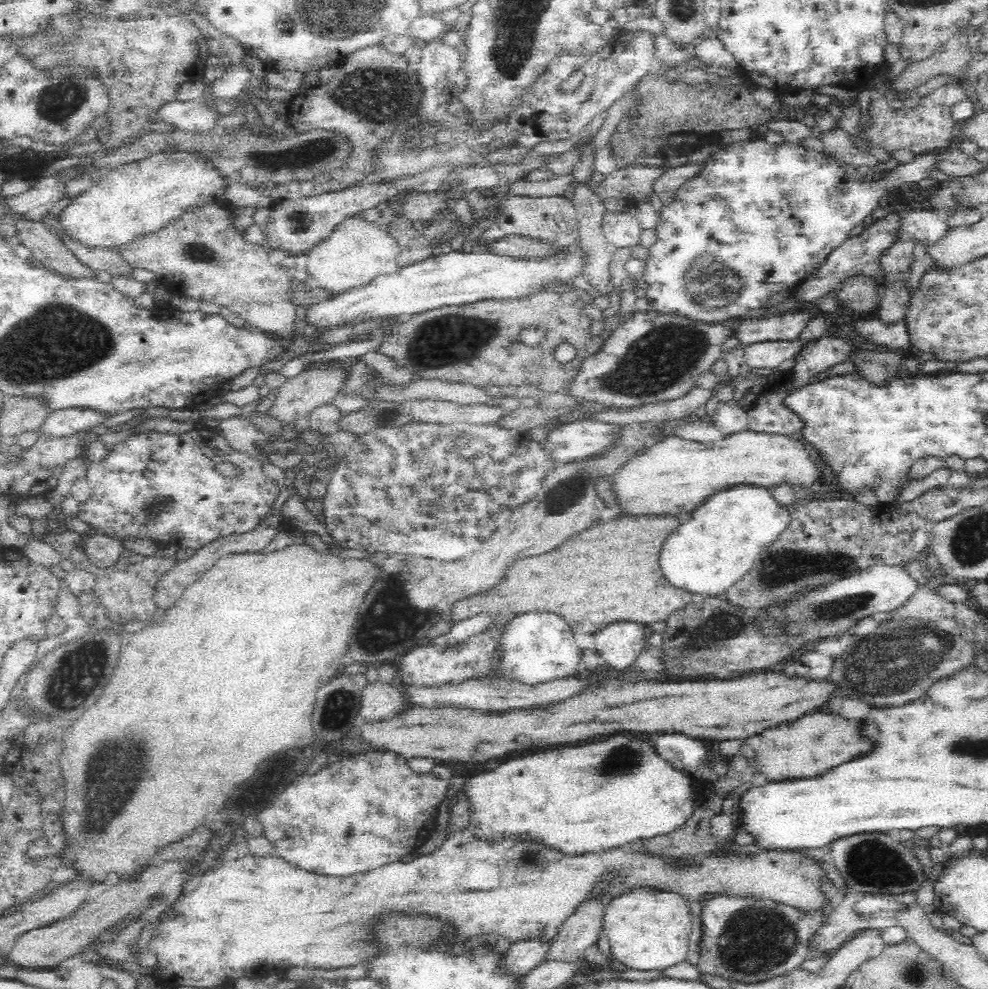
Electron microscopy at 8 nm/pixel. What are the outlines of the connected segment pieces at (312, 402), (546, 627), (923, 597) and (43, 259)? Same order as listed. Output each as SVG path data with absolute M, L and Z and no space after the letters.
M344 357L329 362L309 364L298 375L286 379L284 386L277 390L277 398L274 400L270 413L284 423L293 422L309 415L314 408L333 402L338 393L344 390L349 372L358 360L359 358L356 357Z
M530 612L520 614L508 624L503 642L504 666L501 672L504 677L515 678L526 684L546 682L576 674L582 668L583 654L574 640L574 632L564 618L550 612Z
M918 585L914 595L899 608L891 610L890 616L891 620L936 621L943 617L954 618L958 608L940 597L937 590L928 590L924 585Z
M22 221L19 240L44 268L76 277L95 276L94 271L81 264L40 221Z

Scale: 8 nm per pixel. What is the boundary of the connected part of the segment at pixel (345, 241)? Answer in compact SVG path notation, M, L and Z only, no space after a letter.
M355 216L348 217L332 231L332 234L324 242L308 252L307 272L310 281L315 285L324 287L333 294L339 294L370 284L377 276L396 272L399 267L396 263L399 252L399 243L387 233L386 229L382 230L377 223L366 219L357 219Z

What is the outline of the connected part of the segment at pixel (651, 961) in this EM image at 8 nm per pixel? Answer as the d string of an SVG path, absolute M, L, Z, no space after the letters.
M642 886L628 888L614 896L604 906L602 934L609 940L614 958L625 964L627 968L638 970L654 970L668 968L686 960L688 936L692 932L692 915L690 901L681 891L660 886Z

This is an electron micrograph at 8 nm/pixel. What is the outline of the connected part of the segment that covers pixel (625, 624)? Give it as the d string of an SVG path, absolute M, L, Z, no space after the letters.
M616 621L606 628L596 631L593 636L596 651L602 664L610 664L616 670L622 670L645 652L650 638L646 625L633 621Z

